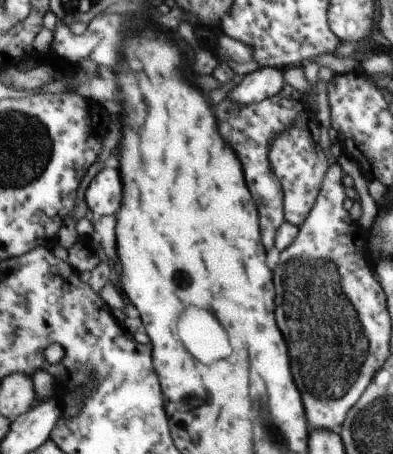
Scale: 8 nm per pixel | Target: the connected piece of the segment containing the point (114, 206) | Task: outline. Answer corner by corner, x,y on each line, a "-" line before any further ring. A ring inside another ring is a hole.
105,168
99,172
85,192
85,202
97,220
103,216
117,216
123,202
123,182
119,168

